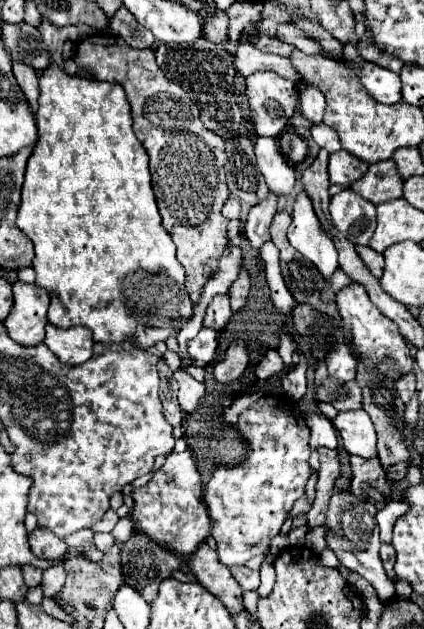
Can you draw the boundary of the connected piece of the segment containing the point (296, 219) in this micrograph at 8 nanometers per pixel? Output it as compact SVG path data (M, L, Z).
M301 190L295 196L293 222L289 226L287 236L291 246L297 252L301 252L307 260L311 260L325 278L331 278L335 268L339 268L333 238L327 232L323 232L321 222L315 216L313 204L305 194L305 190Z

